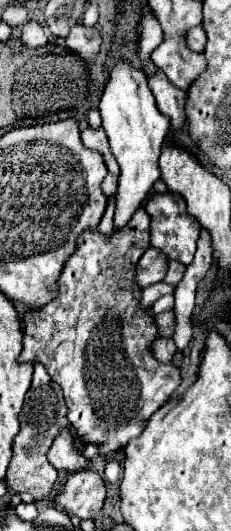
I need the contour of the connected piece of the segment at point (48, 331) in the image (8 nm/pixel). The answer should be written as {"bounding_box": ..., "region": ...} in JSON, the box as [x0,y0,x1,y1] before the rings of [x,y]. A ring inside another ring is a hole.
{"bounding_box":[19,217,181,457],"region":[[[135,217],[109,239],[97,229],[85,231],[63,267],[57,299],[39,311],[27,311],[23,317],[23,351],[19,353],[19,361],[45,365],[49,377],[63,389],[67,419],[77,439],[83,445],[97,445],[101,457],[111,457],[117,449],[123,449],[129,439],[139,437],[149,417],[173,395],[181,381],[181,373],[173,363],[161,363],[153,357],[151,345],[159,335],[153,313],[139,313],[143,289],[135,283],[135,271],[143,251],[149,247],[149,227],[147,233],[137,229],[141,229],[141,223],[137,223]]]}

